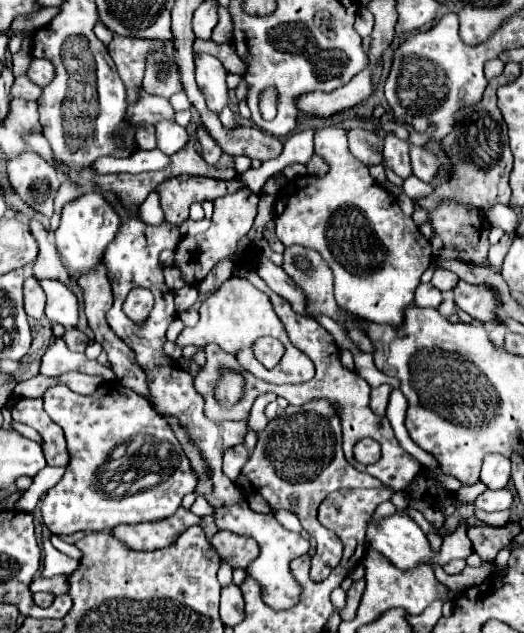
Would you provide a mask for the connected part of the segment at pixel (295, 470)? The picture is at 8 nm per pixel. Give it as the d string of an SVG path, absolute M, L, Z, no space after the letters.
M313 400L305 406L287 406L279 412L275 420L259 434L257 446L243 468L243 474L249 482L261 492L261 496L271 504L271 508L293 510L305 532L317 542L315 554L311 558L311 576L315 582L325 580L331 570L339 564L343 544L317 520L319 504L335 490L355 488L361 482L361 488L383 486L377 478L355 470L343 456L341 450L341 424L337 412L325 400Z

